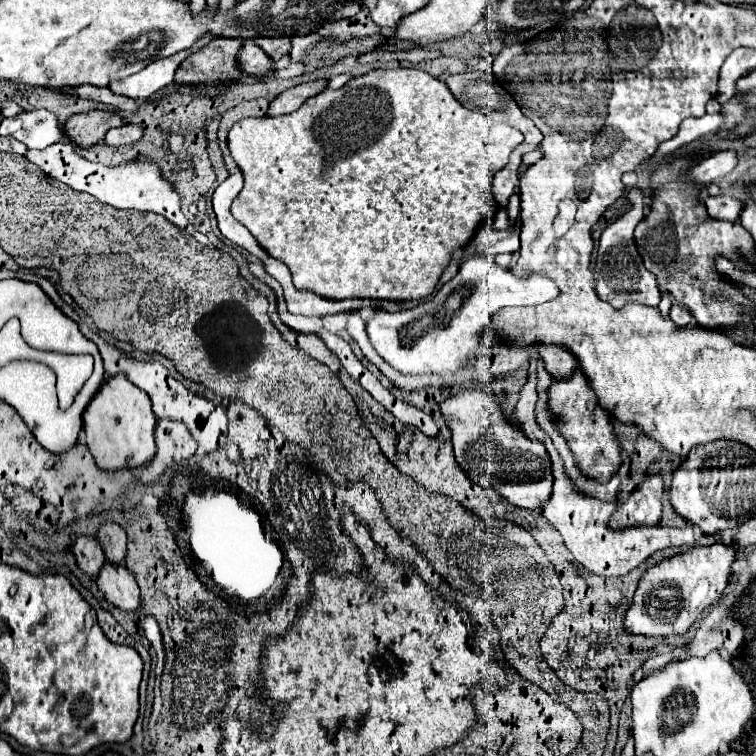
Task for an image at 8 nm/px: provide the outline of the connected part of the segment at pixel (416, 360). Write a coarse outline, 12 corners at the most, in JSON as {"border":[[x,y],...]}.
{"border":[[472,256],[436,298],[366,322],[374,350],[404,374],[470,362],[504,306],[558,296]]}

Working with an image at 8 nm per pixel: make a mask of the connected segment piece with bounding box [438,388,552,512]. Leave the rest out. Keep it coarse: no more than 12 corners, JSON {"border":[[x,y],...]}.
{"border":[[478,388],[438,410],[474,484],[538,512],[550,500],[546,448]]}

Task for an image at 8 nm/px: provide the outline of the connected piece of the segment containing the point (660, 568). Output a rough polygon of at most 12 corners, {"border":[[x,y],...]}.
{"border":[[692,548],[646,570],[628,634],[684,634],[722,596],[736,550]]}

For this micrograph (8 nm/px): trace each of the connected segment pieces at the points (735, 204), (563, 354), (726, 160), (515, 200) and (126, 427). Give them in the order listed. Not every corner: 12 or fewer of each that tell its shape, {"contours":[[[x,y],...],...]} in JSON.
{"contours":[[[724,194],[706,198],[710,218],[736,222],[742,202]],[[538,346],[546,372],[566,380],[576,358],[562,346]],[[736,150],[714,152],[690,176],[710,184],[732,172]],[[510,196],[506,210],[510,224],[520,216],[520,196]],[[124,374],[84,410],[86,446],[102,470],[148,464],[152,404]]]}

